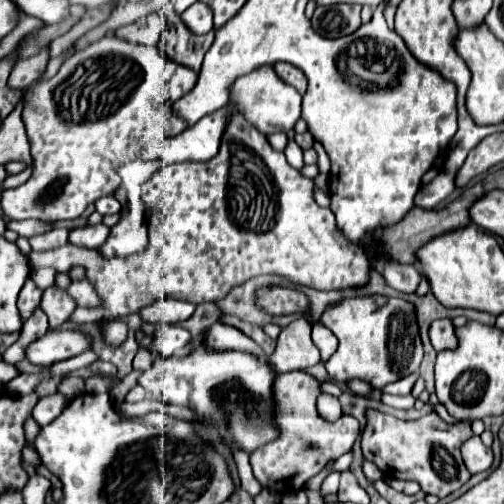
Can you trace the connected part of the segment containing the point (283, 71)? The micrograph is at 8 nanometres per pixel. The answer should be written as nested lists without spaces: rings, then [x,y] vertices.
[[[275,63],[273,69],[275,69],[275,73],[279,75],[279,79],[283,79],[287,85],[295,87],[301,95],[305,93],[305,89],[307,89],[307,85],[305,85],[305,75],[303,75],[295,65],[291,65],[291,63]]]

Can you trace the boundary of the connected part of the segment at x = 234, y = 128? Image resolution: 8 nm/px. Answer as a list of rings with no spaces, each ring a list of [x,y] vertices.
[[[229,107],[231,115],[233,115],[233,123],[229,123],[229,127],[225,129],[225,139],[221,139],[221,151],[207,163],[193,163],[193,161],[187,161],[187,163],[173,163],[173,165],[165,165],[151,181],[147,181],[143,185],[143,201],[147,205],[147,225],[149,225],[149,243],[147,247],[141,251],[141,253],[135,253],[135,255],[129,255],[129,257],[111,257],[107,259],[105,255],[101,255],[99,249],[81,249],[81,247],[75,247],[75,245],[65,245],[65,247],[59,247],[59,249],[53,249],[53,251],[43,251],[43,253],[29,253],[29,259],[31,259],[31,265],[33,269],[39,269],[39,267],[55,267],[57,272],[68,272],[75,265],[81,265],[85,267],[87,271],[87,277],[89,281],[93,283],[99,299],[101,299],[101,305],[99,307],[77,307],[71,315],[71,321],[75,323],[93,323],[93,321],[109,321],[109,319],[117,319],[117,317],[125,317],[129,313],[137,313],[141,307],[145,305],[151,305],[155,303],[157,299],[161,297],[175,297],[175,299],[185,299],[185,301],[191,301],[195,305],[199,303],[207,303],[207,301],[215,301],[215,299],[221,299],[225,297],[235,285],[243,283],[245,279],[249,277],[255,277],[255,275],[263,275],[263,273],[269,273],[269,275],[281,275],[281,277],[287,277],[291,279],[293,283],[297,285],[305,285],[305,287],[311,287],[311,289],[319,289],[319,291],[339,291],[339,289],[357,289],[357,287],[363,287],[369,283],[369,271],[371,271],[371,263],[365,255],[365,251],[361,251],[361,247],[357,243],[349,243],[349,239],[343,235],[343,231],[337,227],[335,223],[335,215],[331,209],[321,209],[315,199],[313,199],[313,181],[303,177],[297,169],[293,169],[285,155],[279,153],[279,151],[273,151],[273,147],[269,147],[269,141],[265,135],[261,135],[259,131],[255,131],[255,127],[249,127],[249,123],[245,123],[245,119],[241,117],[241,113],[237,113],[233,107]]]

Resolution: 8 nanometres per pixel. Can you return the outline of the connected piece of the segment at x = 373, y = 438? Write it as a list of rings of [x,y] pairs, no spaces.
[[[367,411],[367,427],[363,431],[361,449],[363,457],[375,463],[389,477],[417,481],[421,485],[421,491],[443,499],[457,491],[471,477],[459,453],[459,447],[469,437],[473,437],[471,423],[463,421],[449,425],[435,411],[413,421],[401,421],[379,411]]]

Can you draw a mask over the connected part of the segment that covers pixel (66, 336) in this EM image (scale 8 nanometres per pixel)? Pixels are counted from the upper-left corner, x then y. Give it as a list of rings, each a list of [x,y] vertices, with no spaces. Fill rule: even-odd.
[[[49,331],[35,343],[27,347],[27,359],[35,365],[49,367],[53,363],[71,359],[75,355],[81,355],[83,351],[89,351],[93,345],[93,339],[81,331]]]

